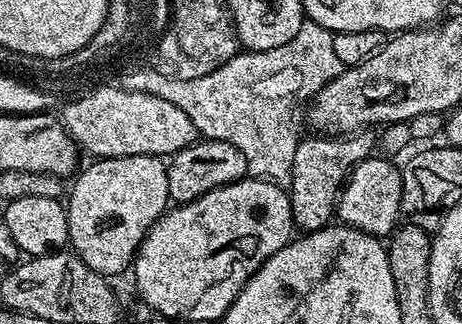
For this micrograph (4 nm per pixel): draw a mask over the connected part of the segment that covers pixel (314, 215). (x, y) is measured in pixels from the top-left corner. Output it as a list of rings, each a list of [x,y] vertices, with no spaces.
[[[362,130],[352,134],[309,134],[313,136],[298,139],[287,191],[293,223],[302,233],[318,232],[334,223],[337,197],[353,173],[353,167],[374,155],[375,136],[371,133]]]

